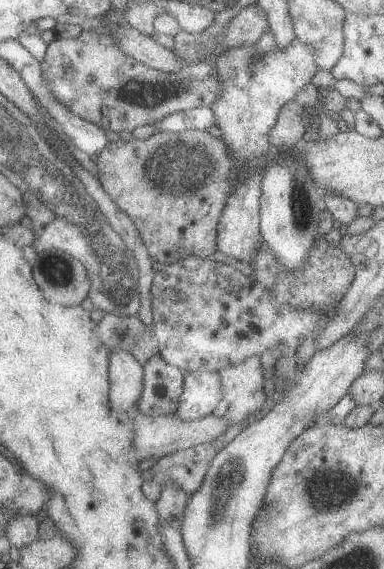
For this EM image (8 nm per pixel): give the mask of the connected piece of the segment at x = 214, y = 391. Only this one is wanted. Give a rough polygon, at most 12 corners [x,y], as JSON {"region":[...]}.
{"region":[[218,371],[185,373],[175,414],[214,415],[223,398]]}

